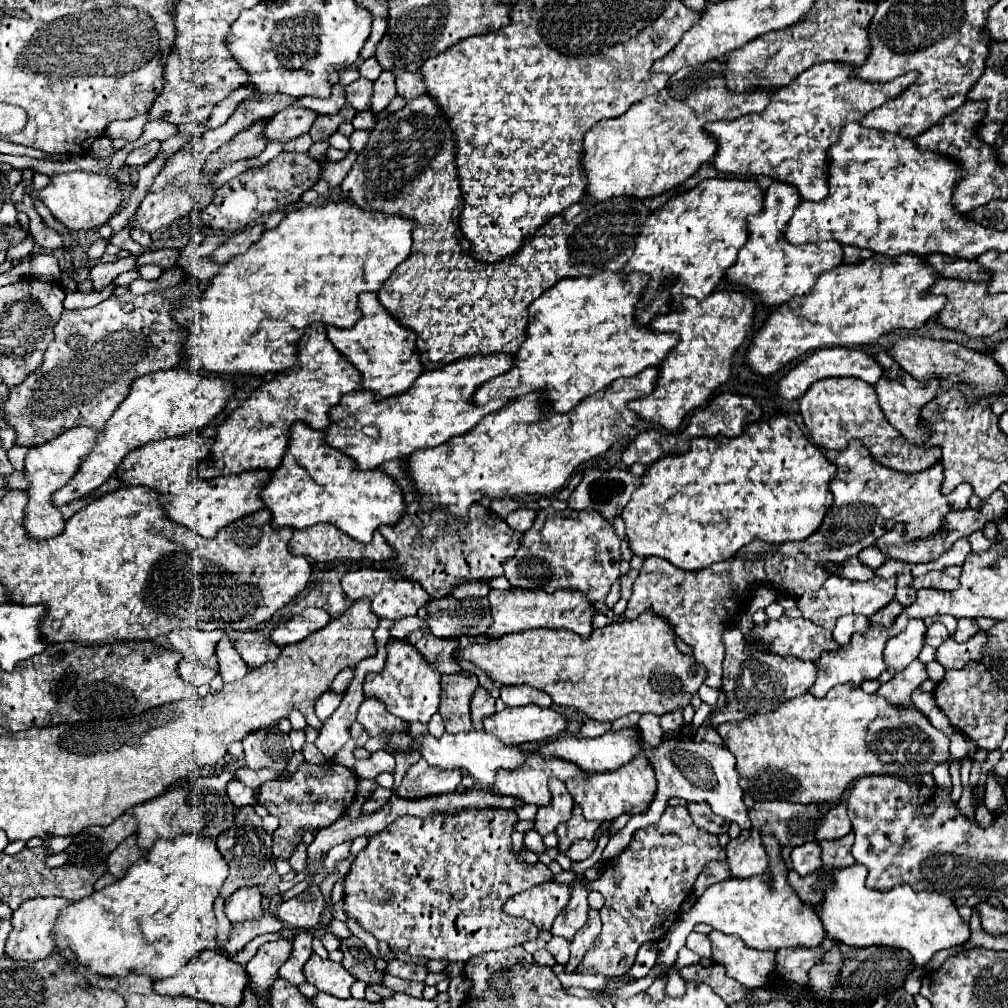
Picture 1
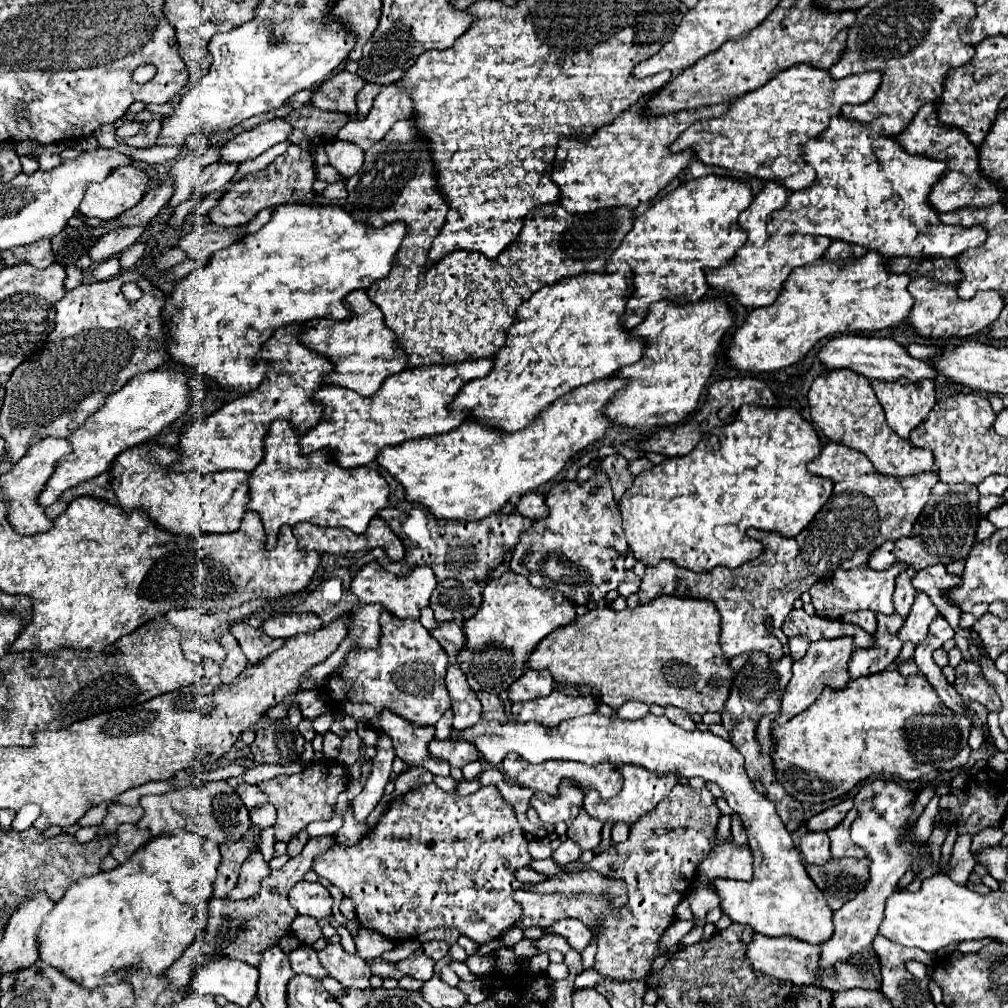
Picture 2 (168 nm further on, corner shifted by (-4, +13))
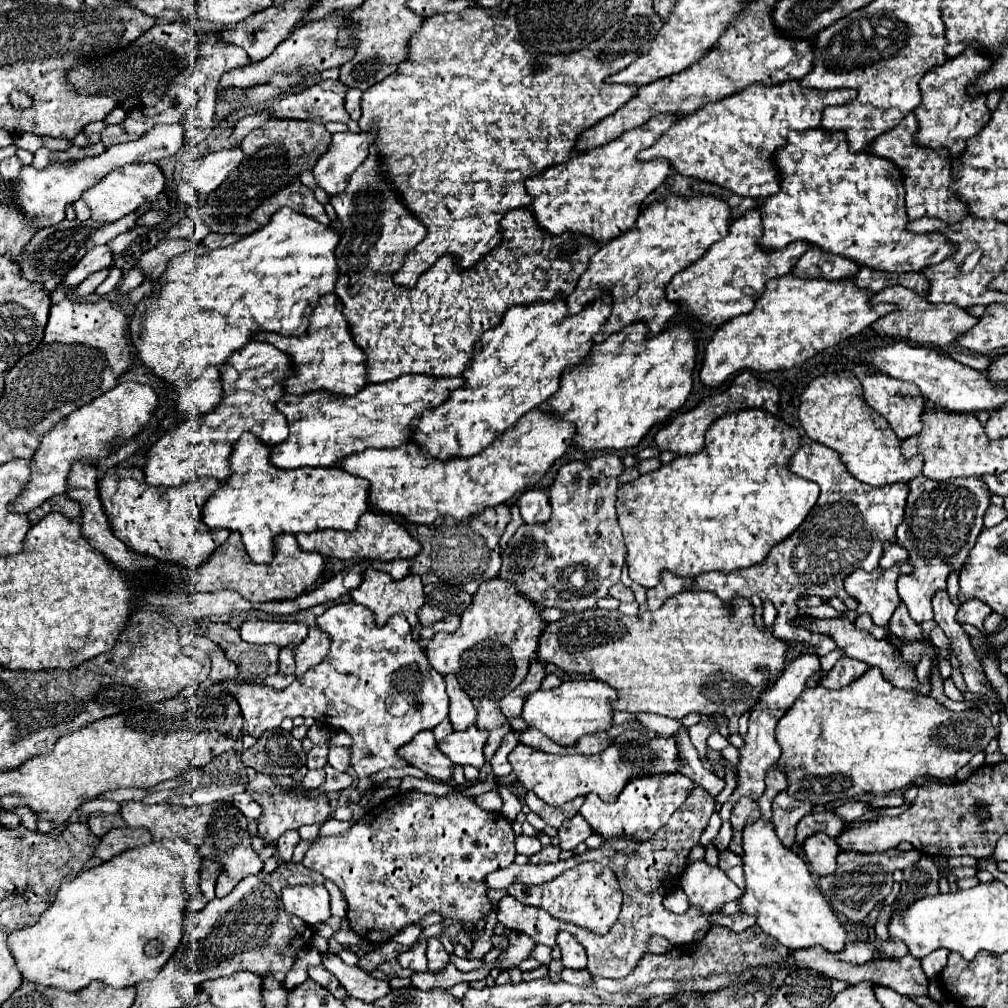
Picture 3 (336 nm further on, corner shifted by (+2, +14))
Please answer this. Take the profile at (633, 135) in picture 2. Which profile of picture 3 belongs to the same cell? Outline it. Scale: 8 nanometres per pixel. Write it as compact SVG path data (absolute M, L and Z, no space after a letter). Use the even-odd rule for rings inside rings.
M658 115L644 127L628 131L598 149L582 151L570 161L552 165L540 175L530 177L524 185L534 197L530 209L534 209L538 225L552 235L562 231L578 231L596 237L600 243L628 231L640 213L642 201L658 189L670 173L670 165L666 165L666 161L638 161L638 151L654 145L654 141L658 141L658 137L662 137L668 125L676 119L676 115Z

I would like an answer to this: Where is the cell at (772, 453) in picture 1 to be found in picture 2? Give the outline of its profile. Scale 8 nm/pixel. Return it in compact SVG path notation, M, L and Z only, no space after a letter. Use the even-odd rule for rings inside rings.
M744 404L734 422L704 434L698 446L680 458L666 458L662 464L638 474L626 494L620 498L620 514L624 520L630 550L646 566L670 560L680 568L706 574L714 566L738 568L758 558L764 548L746 534L748 528L778 532L786 538L800 534L818 514L832 494L832 482L808 474L806 462L820 452L820 438L810 422L788 407L766 407Z

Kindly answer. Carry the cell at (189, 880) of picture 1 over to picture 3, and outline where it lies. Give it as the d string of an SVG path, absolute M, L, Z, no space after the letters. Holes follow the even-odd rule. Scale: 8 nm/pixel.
M172 837L172 839L162 839L158 843L148 843L148 845L140 845L134 849L128 849L124 853L120 853L118 857L110 859L108 863L102 863L94 869L82 871L78 877L74 877L72 881L64 881L64 885L58 889L52 905L40 915L38 923L32 927L26 927L22 931L14 931L10 933L10 951L16 959L16 965L22 973L22 977L26 981L36 981L42 985L50 985L50 987L60 987L64 991L78 991L88 987L92 981L102 981L106 985L112 987L134 987L140 981L148 981L154 979L158 975L158 971L166 965L166 961L170 959L170 955L176 951L176 947L180 945L182 939L182 929L184 929L184 915L186 915L186 901L190 899L190 891L196 891L200 885L200 873L202 873L202 857L198 855L198 851L182 837Z

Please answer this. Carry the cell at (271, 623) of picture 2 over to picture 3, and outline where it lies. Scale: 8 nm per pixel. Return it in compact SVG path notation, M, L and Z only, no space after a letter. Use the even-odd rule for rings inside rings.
M244 621L240 627L240 637L254 645L274 643L278 647L286 647L290 643L302 643L306 635L308 627L304 623L290 621Z

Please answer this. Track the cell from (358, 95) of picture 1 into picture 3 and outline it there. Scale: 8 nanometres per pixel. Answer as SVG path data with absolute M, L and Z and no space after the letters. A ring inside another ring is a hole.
M326 79L300 93L290 93L280 101L274 101L266 111L276 117L288 119L312 119L318 123L340 121L348 123L350 115L344 109L344 97L350 87L342 85L340 79Z

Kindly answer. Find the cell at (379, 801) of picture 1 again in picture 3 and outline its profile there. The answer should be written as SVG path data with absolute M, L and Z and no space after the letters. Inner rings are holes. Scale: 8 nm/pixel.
M348 601L336 603L328 611L324 611L324 615L318 617L318 627L330 635L332 645L326 659L314 669L310 669L302 679L294 681L282 691L258 683L226 683L226 691L234 693L246 719L246 731L256 739L264 731L280 727L286 717L294 719L298 715L314 717L316 721L322 721L328 727L348 731L352 737L352 767L358 777L358 791L366 793L374 787L374 781L370 779L374 773L378 773L380 769L400 769L406 765L406 761L400 759L396 753L398 747L408 743L410 737L414 737L418 731L434 729L442 719L448 717L448 695L444 689L444 677L428 663L424 647L412 637L412 627L402 613L390 617L384 627L378 627L370 609Z

